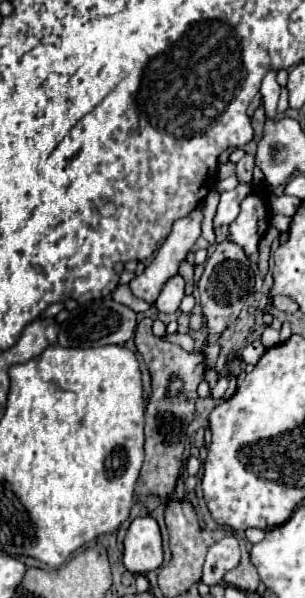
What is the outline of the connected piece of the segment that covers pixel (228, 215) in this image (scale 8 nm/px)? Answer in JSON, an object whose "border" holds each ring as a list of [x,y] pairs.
{"border":[[[240,183],[236,189],[232,191],[226,191],[220,195],[220,201],[218,201],[218,207],[216,207],[216,213],[214,213],[214,229],[218,227],[228,227],[238,211],[240,211],[240,201],[252,191],[252,185],[246,185],[246,183]]]}

